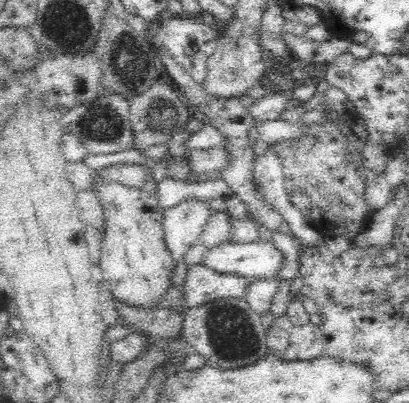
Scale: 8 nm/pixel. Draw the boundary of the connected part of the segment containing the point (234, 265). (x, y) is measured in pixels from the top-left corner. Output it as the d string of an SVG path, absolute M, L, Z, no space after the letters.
M273 241L227 242L204 251L202 264L220 273L273 282L282 268L282 253Z

